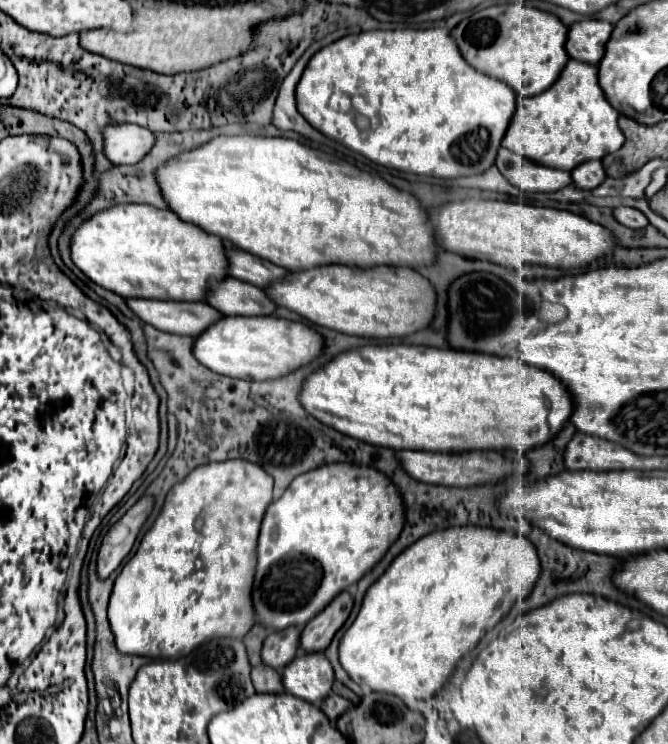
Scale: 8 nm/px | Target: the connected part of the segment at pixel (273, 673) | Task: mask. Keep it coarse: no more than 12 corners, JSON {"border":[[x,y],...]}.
{"border":[[267,664],[253,668],[257,692],[285,692],[281,674]]}

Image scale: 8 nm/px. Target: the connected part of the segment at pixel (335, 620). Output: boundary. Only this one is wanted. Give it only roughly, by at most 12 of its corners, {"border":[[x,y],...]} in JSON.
{"border":[[341,592],[301,632],[305,652],[323,652],[353,610]]}

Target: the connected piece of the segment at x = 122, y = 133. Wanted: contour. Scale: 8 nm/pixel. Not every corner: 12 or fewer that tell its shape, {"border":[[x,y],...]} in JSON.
{"border":[[137,124],[105,128],[113,164],[137,164],[155,134]]}

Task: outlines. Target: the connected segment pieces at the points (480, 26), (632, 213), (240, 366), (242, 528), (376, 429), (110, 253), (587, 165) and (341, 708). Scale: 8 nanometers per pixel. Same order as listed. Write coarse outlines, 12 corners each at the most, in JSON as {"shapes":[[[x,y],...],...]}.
{"shapes":[[[521,2],[483,8],[451,36],[469,66],[521,96],[545,92],[567,28]],[[615,208],[615,218],[635,230],[649,226],[635,208]],[[225,316],[195,338],[209,370],[283,378],[323,354],[303,322]],[[273,478],[173,486],[115,580],[123,654],[243,638]],[[405,344],[305,380],[319,422],[393,450],[525,454],[573,414],[519,358]],[[125,204],[71,258],[123,298],[203,302],[229,276],[219,236]],[[599,160],[571,170],[577,188],[593,190],[605,180]],[[329,694],[321,710],[335,722],[349,708],[349,700]]]}

